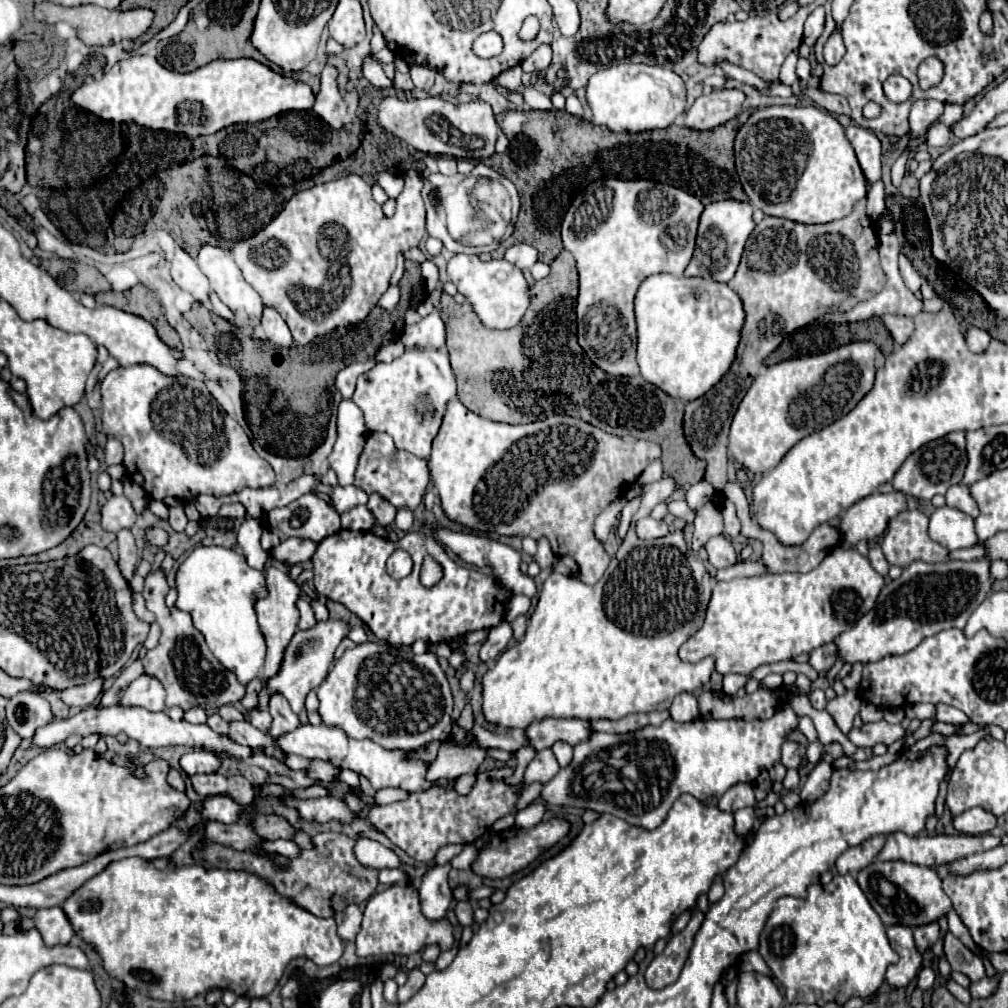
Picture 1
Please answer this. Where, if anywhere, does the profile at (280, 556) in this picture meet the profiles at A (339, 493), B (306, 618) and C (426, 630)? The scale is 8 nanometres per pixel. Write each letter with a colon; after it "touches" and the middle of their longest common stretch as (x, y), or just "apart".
A: apart
B: apart
C: touches (313, 551)

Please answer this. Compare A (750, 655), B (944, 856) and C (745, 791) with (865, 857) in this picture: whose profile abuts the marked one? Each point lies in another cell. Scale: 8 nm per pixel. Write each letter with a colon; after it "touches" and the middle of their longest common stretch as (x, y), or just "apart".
A: apart
B: touches (882, 849)
C: apart

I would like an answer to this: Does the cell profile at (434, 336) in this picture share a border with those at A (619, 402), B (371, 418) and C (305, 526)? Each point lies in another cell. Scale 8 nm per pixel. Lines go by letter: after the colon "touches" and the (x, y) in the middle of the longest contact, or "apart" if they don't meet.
A: touches (444, 324)
B: touches (424, 348)
C: apart

